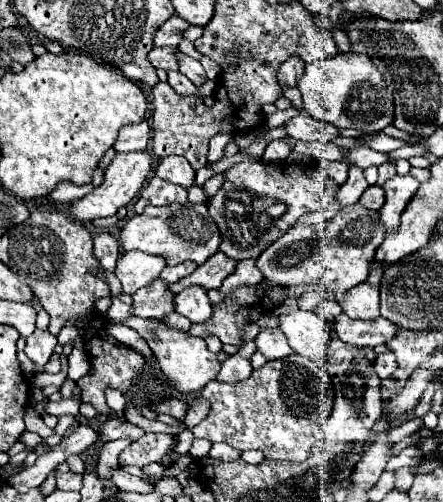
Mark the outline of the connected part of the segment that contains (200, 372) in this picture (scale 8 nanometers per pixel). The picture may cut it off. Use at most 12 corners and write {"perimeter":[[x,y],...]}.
{"perimeter":[[159,319],[125,321],[147,339],[167,383],[203,389],[221,363],[201,337]]}

